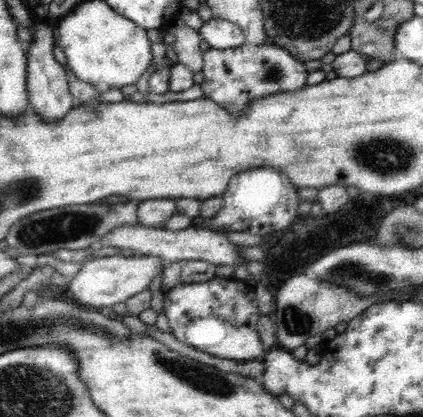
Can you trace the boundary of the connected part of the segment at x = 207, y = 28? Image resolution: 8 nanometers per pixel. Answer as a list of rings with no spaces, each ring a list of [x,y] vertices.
[[[210,18],[199,29],[203,41],[214,49],[232,49],[244,43],[242,29],[228,20]]]

